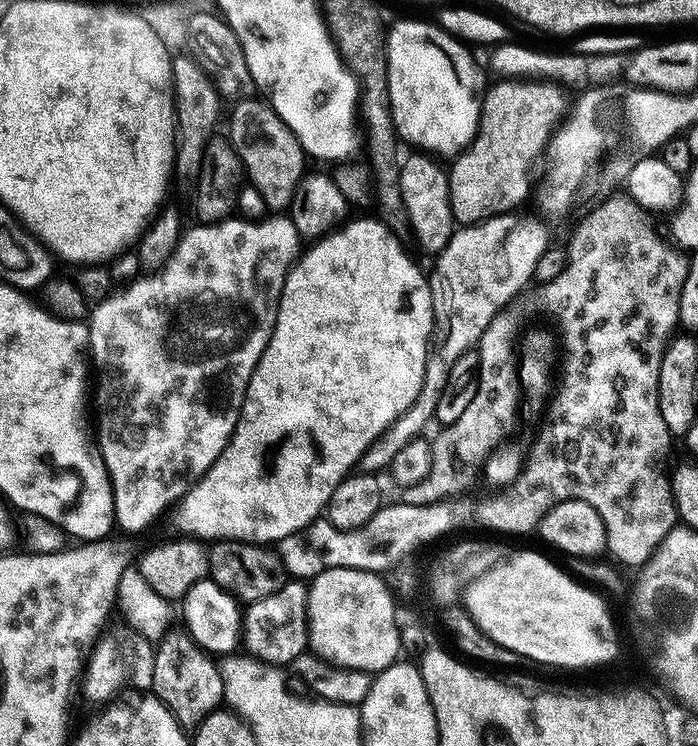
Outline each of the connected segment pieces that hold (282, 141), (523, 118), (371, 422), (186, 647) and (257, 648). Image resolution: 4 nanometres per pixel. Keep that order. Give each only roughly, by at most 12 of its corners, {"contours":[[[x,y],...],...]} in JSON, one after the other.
{"contours":[[[263,99],[227,113],[226,139],[265,209],[284,210],[304,147]],[[500,78],[451,161],[457,225],[515,213],[570,108],[559,83]],[[383,219],[286,274],[232,439],[179,507],[272,546],[408,409],[428,276]],[[186,630],[154,644],[151,691],[185,730],[221,707],[217,661]],[[308,587],[249,603],[247,655],[288,666],[308,647]]]}

